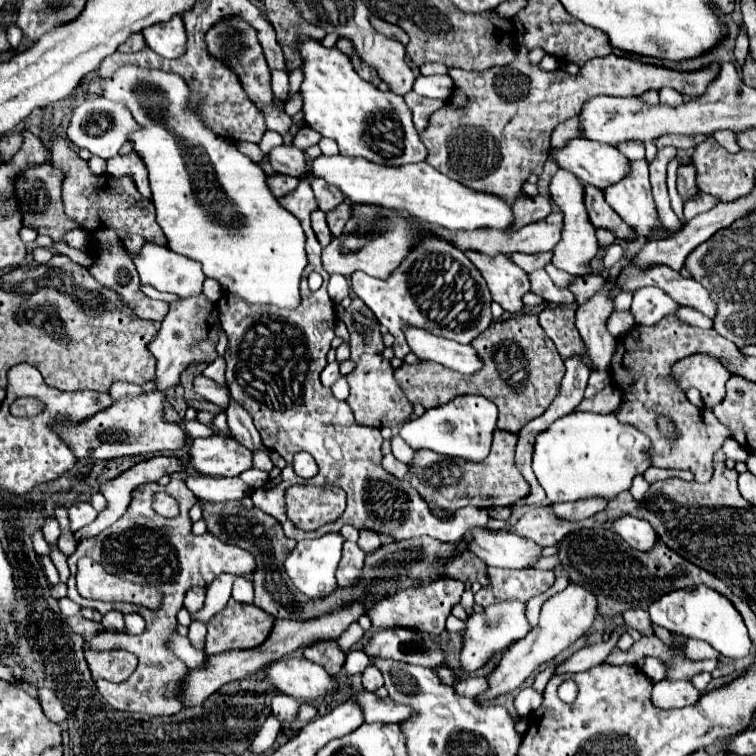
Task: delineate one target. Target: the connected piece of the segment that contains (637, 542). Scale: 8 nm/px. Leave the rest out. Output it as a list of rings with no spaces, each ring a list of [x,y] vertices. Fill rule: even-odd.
[[[623,514],[615,520],[613,532],[617,532],[629,546],[637,548],[637,550],[651,550],[651,546],[655,544],[655,530],[649,522],[645,522],[643,518],[631,516],[631,514]]]

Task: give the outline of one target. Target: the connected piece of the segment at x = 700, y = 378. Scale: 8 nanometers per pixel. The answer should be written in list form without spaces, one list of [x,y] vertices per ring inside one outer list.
[[[693,354],[691,358],[683,358],[683,362],[675,362],[671,376],[683,388],[699,388],[707,406],[713,408],[723,400],[725,382],[731,374],[727,374],[727,368],[715,356]]]

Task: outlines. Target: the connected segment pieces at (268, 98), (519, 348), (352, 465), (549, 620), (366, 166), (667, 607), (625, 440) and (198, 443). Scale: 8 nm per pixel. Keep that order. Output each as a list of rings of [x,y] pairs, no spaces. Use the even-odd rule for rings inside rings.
[[[223,18],[215,26],[211,26],[211,30],[205,34],[205,42],[207,42],[207,50],[213,56],[217,56],[219,60],[223,60],[223,64],[227,64],[227,66],[231,66],[231,70],[235,70],[247,96],[259,106],[259,110],[263,110],[267,130],[275,130],[275,132],[283,134],[285,144],[291,144],[291,138],[293,138],[293,136],[289,136],[291,118],[283,110],[283,102],[279,102],[273,96],[269,66],[267,66],[267,60],[263,58],[263,48],[259,44],[259,38],[255,36],[253,26],[249,22],[243,22],[243,18]]]
[[[519,314],[503,322],[493,322],[483,334],[479,334],[479,338],[475,338],[475,342],[471,342],[471,346],[483,362],[483,370],[477,370],[475,374],[459,374],[427,360],[419,360],[417,364],[403,362],[395,368],[395,380],[407,400],[429,410],[439,404],[447,404],[461,394],[481,394],[493,400],[499,408],[497,428],[519,432],[529,420],[541,416],[555,400],[555,394],[559,394],[565,364],[551,338],[539,326],[537,316]]]
[[[301,180],[295,192],[279,198],[281,206],[297,216],[307,234],[307,268],[301,280],[301,306],[295,310],[281,310],[277,306],[249,306],[233,294],[223,294],[217,302],[219,320],[229,336],[229,346],[225,350],[227,360],[227,386],[233,392],[237,404],[241,404],[255,422],[267,448],[279,452],[289,464],[297,452],[309,452],[319,472],[308,480],[315,486],[338,486],[347,492],[347,508],[341,519],[329,522],[319,530],[305,532],[297,528],[285,516],[283,492],[267,494],[267,504],[255,504],[259,510],[271,514],[279,520],[287,538],[303,540],[315,538],[329,532],[338,532],[343,524],[353,524],[355,528],[373,528],[375,532],[385,532],[393,540],[409,540],[417,536],[433,536],[441,542],[459,542],[465,530],[471,526],[487,526],[489,514],[483,508],[465,506],[459,508],[451,518],[437,518],[429,512],[427,502],[409,486],[407,480],[397,480],[381,468],[381,442],[383,436],[373,426],[363,426],[355,422],[351,408],[331,396],[329,388],[323,388],[319,374],[327,366],[327,352],[331,340],[335,338],[335,304],[327,294],[329,274],[321,266],[321,244],[311,228],[309,214],[317,208],[315,196],[309,182]],[[319,272],[323,276],[323,286],[319,290],[309,290],[307,276]]]
[[[569,584],[563,592],[557,592],[553,598],[549,598],[541,608],[541,620],[535,630],[527,634],[527,638],[521,638],[519,642],[507,646],[507,652],[501,654],[499,666],[489,674],[489,692],[479,696],[481,698],[495,698],[499,694],[511,692],[517,686],[521,686],[541,664],[551,662],[555,656],[559,656],[569,644],[573,644],[577,638],[581,638],[595,618],[595,596],[587,592],[579,584]]]
[[[319,156],[313,158],[309,162],[311,168],[311,176],[313,178],[321,178],[331,186],[337,186],[345,200],[349,200],[351,204],[375,204],[375,206],[383,206],[383,208],[393,208],[399,212],[409,212],[411,216],[423,220],[423,222],[431,222],[431,224],[439,224],[451,232],[459,232],[459,230],[475,230],[479,226],[483,228],[499,228],[505,230],[511,226],[513,222],[513,212],[511,208],[497,196],[493,194],[483,194],[483,192],[475,192],[463,184],[459,184],[457,180],[447,178],[445,174],[441,174],[439,170],[435,170],[433,166],[429,166],[427,162],[419,162],[419,164],[403,164],[403,166],[379,166],[373,162],[367,162],[365,158],[351,158],[351,156]]]
[[[709,586],[673,590],[671,594],[665,594],[659,600],[655,600],[649,606],[649,614],[651,614],[651,622],[655,622],[657,626],[663,626],[671,632],[677,632],[689,638],[705,640],[725,658],[743,658],[751,652],[753,644],[741,614],[735,610],[731,600],[723,598],[717,590],[711,590]]]
[[[571,412],[537,434],[531,464],[551,504],[589,496],[611,500],[631,486],[635,474],[643,474],[651,466],[649,446],[645,434],[621,424],[615,414]]]
[[[195,438],[189,448],[189,466],[205,476],[237,476],[251,468],[251,450],[235,438]]]

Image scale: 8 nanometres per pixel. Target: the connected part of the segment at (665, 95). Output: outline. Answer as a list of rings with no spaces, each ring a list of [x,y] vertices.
[[[663,88],[663,90],[659,92],[659,96],[661,96],[661,104],[669,104],[669,106],[679,106],[679,104],[683,102],[683,96],[681,96],[679,92],[671,90],[671,88]]]

